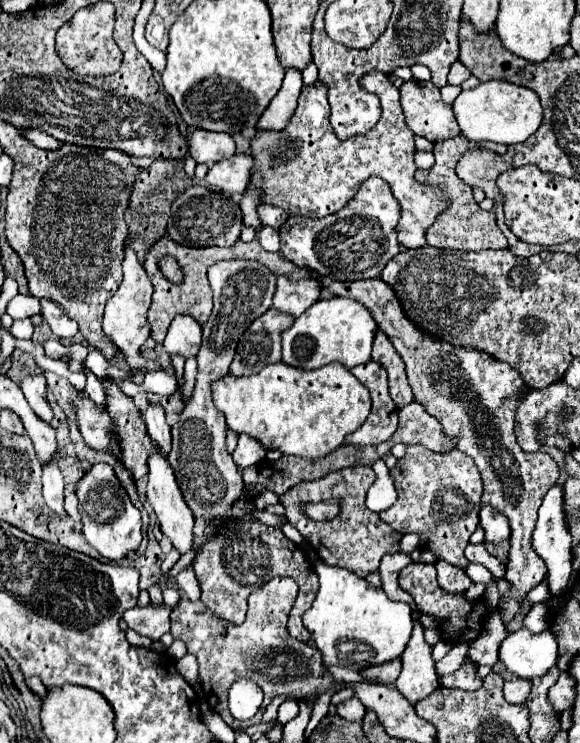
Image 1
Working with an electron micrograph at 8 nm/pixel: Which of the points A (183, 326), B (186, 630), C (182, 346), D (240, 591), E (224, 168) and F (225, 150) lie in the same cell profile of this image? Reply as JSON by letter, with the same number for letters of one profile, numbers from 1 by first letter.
{"A":1,"B":2,"C":1,"D":3,"E":4,"F":5}

